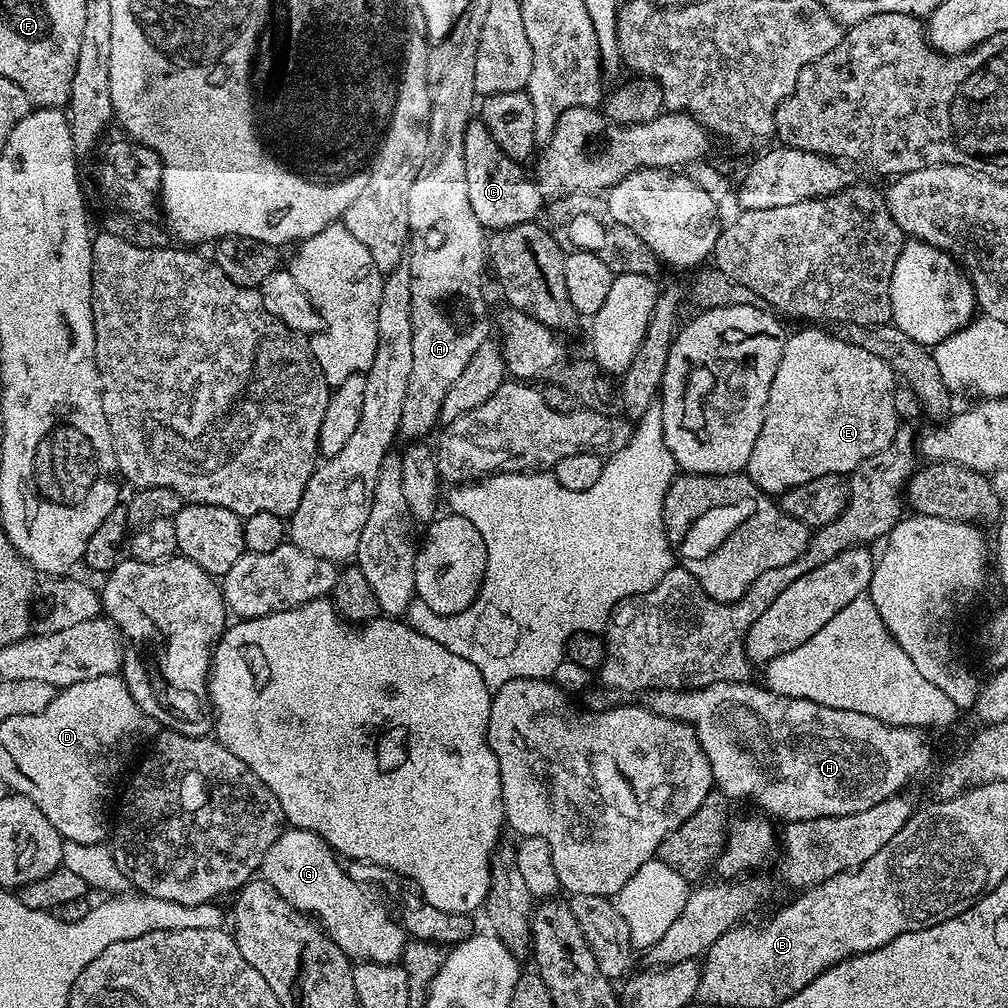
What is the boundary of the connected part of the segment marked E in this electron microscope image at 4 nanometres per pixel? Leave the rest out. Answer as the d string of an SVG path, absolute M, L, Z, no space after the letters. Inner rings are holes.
M804 326L801 332L796 332L787 337L782 350L782 362L778 362L778 374L774 374L774 382L770 382L770 398L766 398L766 414L762 422L762 430L758 430L758 442L754 442L754 450L750 450L746 475L759 486L764 492L769 494L779 494L790 490L794 486L802 486L802 482L810 482L827 472L837 474L851 474L854 469L866 458L886 450L886 446L892 444L896 436L898 427L898 417L894 408L896 399L895 390L898 385L896 375L882 362L882 358L874 358L874 354L869 354L867 350L862 350L845 340L839 340L831 331L819 332L819 327Z

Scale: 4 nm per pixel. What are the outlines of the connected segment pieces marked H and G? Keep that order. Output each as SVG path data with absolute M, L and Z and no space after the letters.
M714 682L705 688L658 688L647 697L647 707L671 720L681 720L696 731L698 742L710 762L713 785L725 796L736 800L749 800L757 804L761 813L784 820L788 824L813 820L814 818L830 818L831 816L845 816L858 814L862 810L870 810L870 806L878 806L878 802L897 795L910 780L914 779L932 760L932 744L928 741L929 733L922 728L899 728L896 724L887 724L870 714L858 714L858 710L838 710L830 706L822 706L818 702L810 702L806 698L790 698L777 692L771 692L767 686L760 688L753 682Z
M289 827L280 833L280 837L266 850L266 858L262 858L259 875L290 906L294 906L300 912L311 914L318 921L324 933L329 936L348 955L348 959L353 962L367 962L369 964L395 964L404 955L404 945L408 943L410 937L404 931L403 923L394 921L388 917L388 912L371 896L369 889L365 885L354 882L346 871L345 865L338 859L337 853L327 844L322 837L314 834L308 828Z

